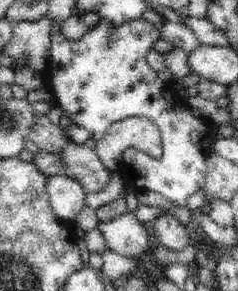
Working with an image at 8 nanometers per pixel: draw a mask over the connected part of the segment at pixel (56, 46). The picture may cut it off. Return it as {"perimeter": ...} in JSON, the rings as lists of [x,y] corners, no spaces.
{"perimeter":[[[145,18],[125,22],[113,27],[107,19],[100,19],[99,24],[79,38],[78,41],[68,40],[61,32],[61,21],[55,21],[51,27],[50,59],[42,76],[45,85],[50,88],[53,104],[57,104],[62,112],[67,112],[73,123],[81,126],[96,142],[103,140],[111,124],[131,117],[147,117],[158,126],[162,137],[162,158],[155,159],[133,147],[127,148],[122,155],[122,177],[124,174],[135,176],[135,188],[139,191],[153,191],[163,195],[168,201],[182,207],[187,206],[187,199],[204,187],[206,180],[206,161],[214,153],[214,143],[218,140],[217,125],[205,118],[197,118],[189,107],[181,106],[173,98],[172,88],[161,80],[153,68],[147,63],[147,52],[156,48],[159,41],[159,27]]]}

